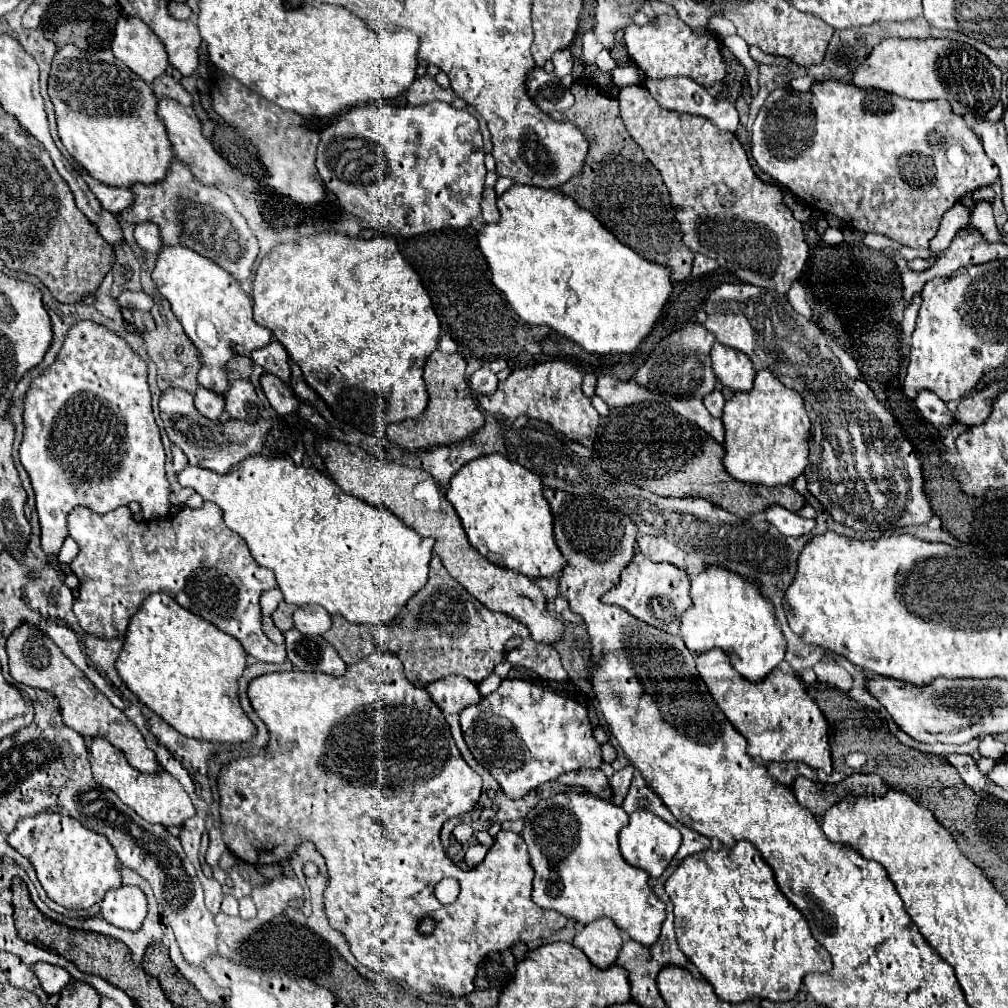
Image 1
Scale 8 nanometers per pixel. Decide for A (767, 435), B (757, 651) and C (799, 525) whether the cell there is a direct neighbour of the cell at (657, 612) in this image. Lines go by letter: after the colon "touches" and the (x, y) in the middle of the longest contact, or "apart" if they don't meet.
A: apart
B: touches (688, 607)
C: apart

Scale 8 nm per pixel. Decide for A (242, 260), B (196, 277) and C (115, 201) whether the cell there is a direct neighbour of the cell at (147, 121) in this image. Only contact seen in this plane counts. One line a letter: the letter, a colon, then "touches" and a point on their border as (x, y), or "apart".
A: touches (158, 181)
B: apart
C: touches (98, 181)

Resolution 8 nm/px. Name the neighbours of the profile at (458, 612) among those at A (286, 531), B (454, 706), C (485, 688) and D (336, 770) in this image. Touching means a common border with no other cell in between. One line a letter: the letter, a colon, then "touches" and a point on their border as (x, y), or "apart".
A: touches (399, 610)
B: touches (452, 674)
C: touches (485, 678)
D: touches (401, 665)

